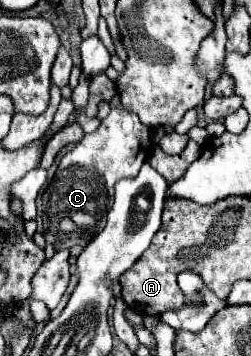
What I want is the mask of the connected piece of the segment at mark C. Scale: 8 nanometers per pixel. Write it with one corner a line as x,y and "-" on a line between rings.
118,95
110,101
110,107
110,115
100,127
94,133
84,135
84,139
62,157
54,179
42,195
46,259
54,255
56,243
80,241
80,245
86,245
92,241
106,225
106,213
114,201
116,179
134,177
152,153
152,129
142,125
134,113
126,111

